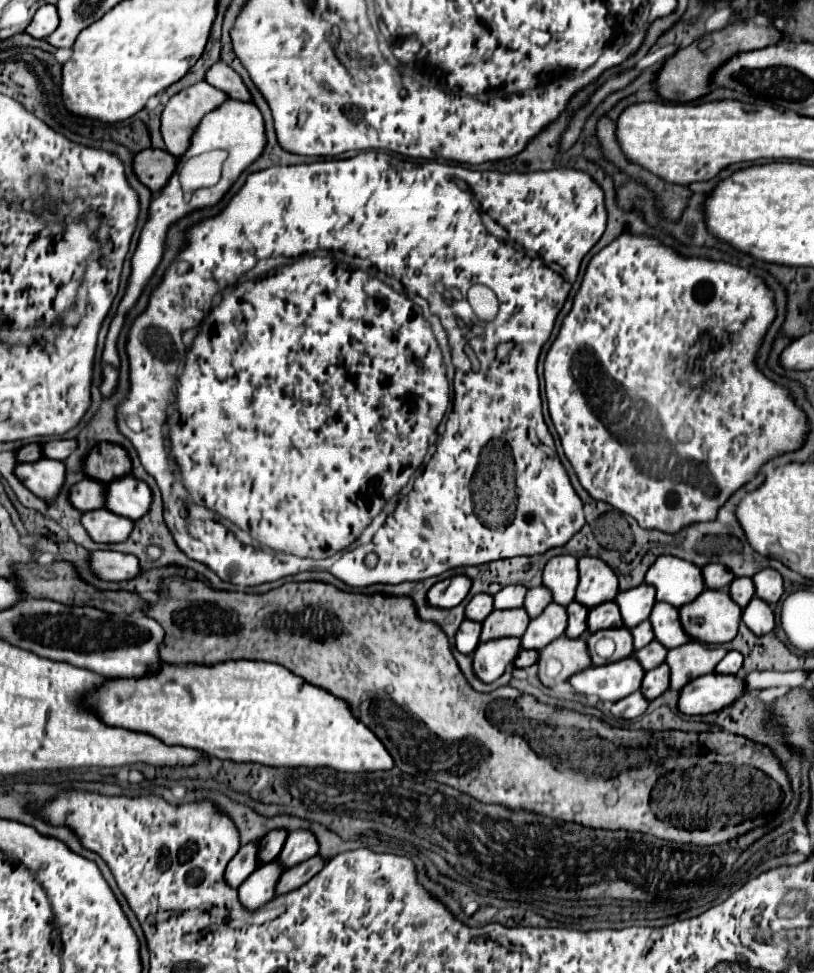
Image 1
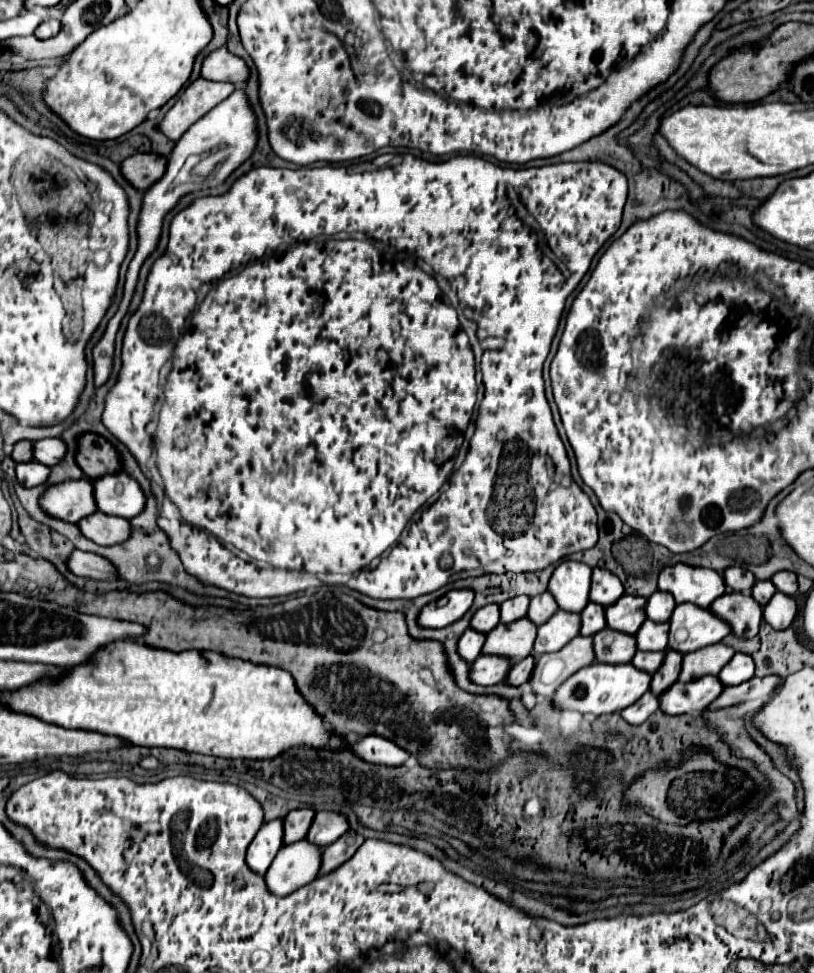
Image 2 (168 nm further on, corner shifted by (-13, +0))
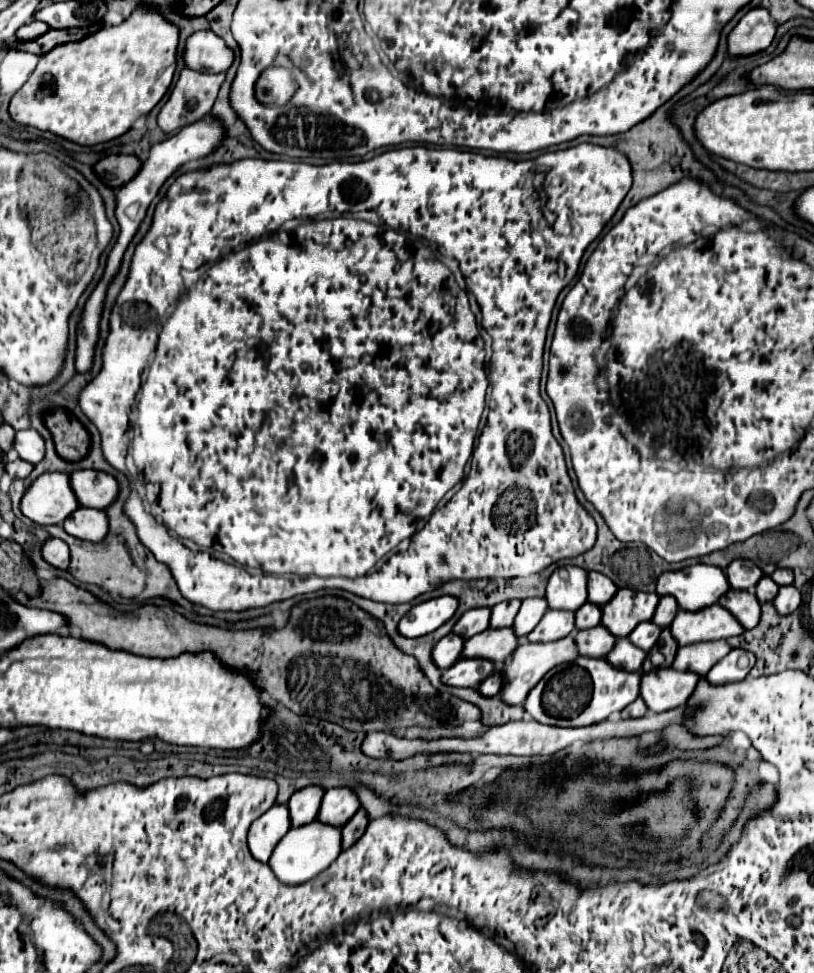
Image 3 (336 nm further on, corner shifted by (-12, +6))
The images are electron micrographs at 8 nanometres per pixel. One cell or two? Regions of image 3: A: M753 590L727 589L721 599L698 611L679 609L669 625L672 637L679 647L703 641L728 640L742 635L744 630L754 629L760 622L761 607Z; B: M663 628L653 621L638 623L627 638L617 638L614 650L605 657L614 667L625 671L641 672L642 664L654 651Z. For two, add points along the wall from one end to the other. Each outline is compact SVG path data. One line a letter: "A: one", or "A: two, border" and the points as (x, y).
A: two, border (717, 601), (731, 614), (744, 629)
B: two, border (627, 638), (636, 646), (649, 653)

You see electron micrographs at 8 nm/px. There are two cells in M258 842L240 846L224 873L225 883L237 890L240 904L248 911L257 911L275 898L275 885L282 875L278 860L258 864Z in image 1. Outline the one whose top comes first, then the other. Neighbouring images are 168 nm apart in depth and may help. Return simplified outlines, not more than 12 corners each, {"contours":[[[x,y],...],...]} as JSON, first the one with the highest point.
{"contours":[[[258,842],[240,846],[224,873],[238,890],[259,867]],[[278,860],[259,867],[238,887],[244,909],[275,898]]]}

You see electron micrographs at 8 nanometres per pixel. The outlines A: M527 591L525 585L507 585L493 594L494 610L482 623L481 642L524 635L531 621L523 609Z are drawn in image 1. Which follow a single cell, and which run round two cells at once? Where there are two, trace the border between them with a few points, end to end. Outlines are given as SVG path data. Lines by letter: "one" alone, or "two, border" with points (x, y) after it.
A: two, border (522, 607), (496, 608), (494, 610)

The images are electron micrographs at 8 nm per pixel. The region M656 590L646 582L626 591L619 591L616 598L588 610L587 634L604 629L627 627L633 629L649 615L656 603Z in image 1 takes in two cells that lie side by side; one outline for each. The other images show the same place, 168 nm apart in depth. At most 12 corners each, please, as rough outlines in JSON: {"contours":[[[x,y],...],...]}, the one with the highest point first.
{"contours":[[[646,582],[613,599],[624,627],[633,629],[649,615],[656,590]],[[614,600],[588,610],[587,634],[623,627]]]}

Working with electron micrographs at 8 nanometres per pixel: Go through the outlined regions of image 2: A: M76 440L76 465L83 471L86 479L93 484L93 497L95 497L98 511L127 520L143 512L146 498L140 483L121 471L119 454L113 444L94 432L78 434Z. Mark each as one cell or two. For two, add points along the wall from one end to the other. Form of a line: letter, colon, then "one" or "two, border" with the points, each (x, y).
A: two, border (120, 471), (98, 476), (91, 481)

